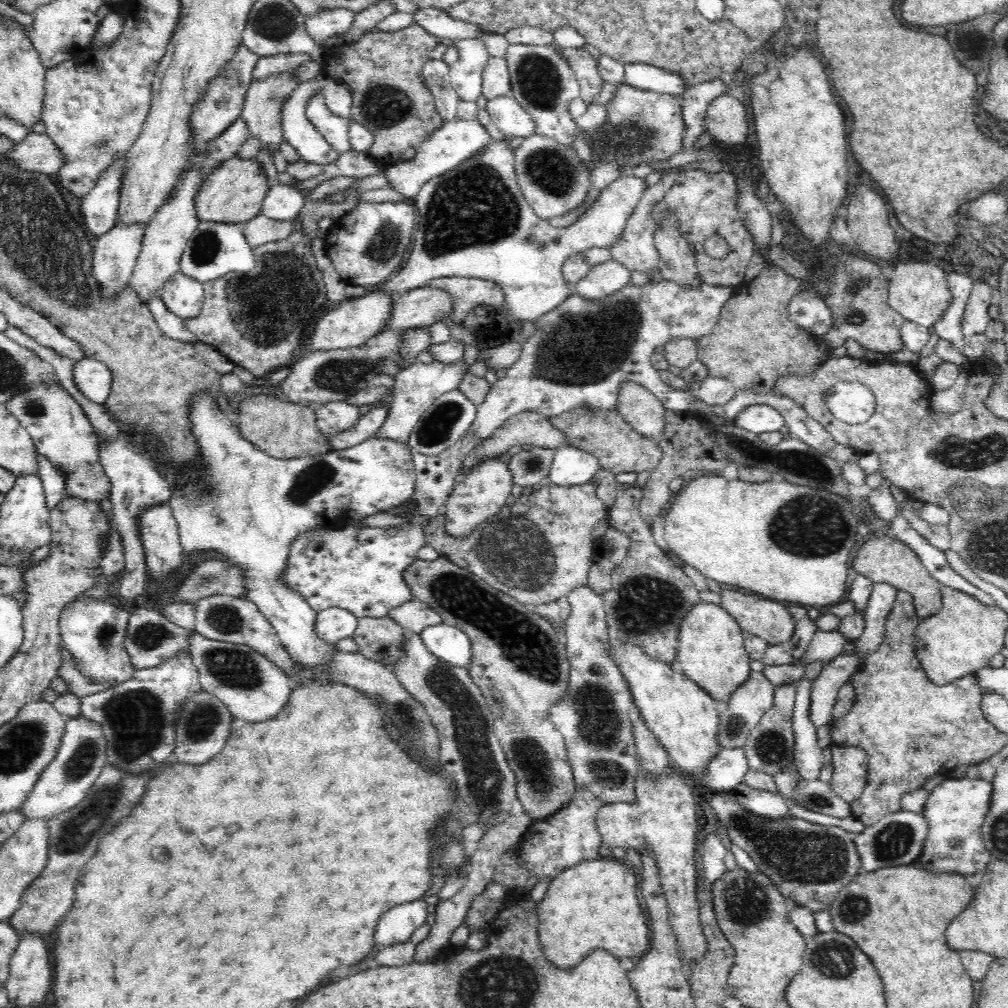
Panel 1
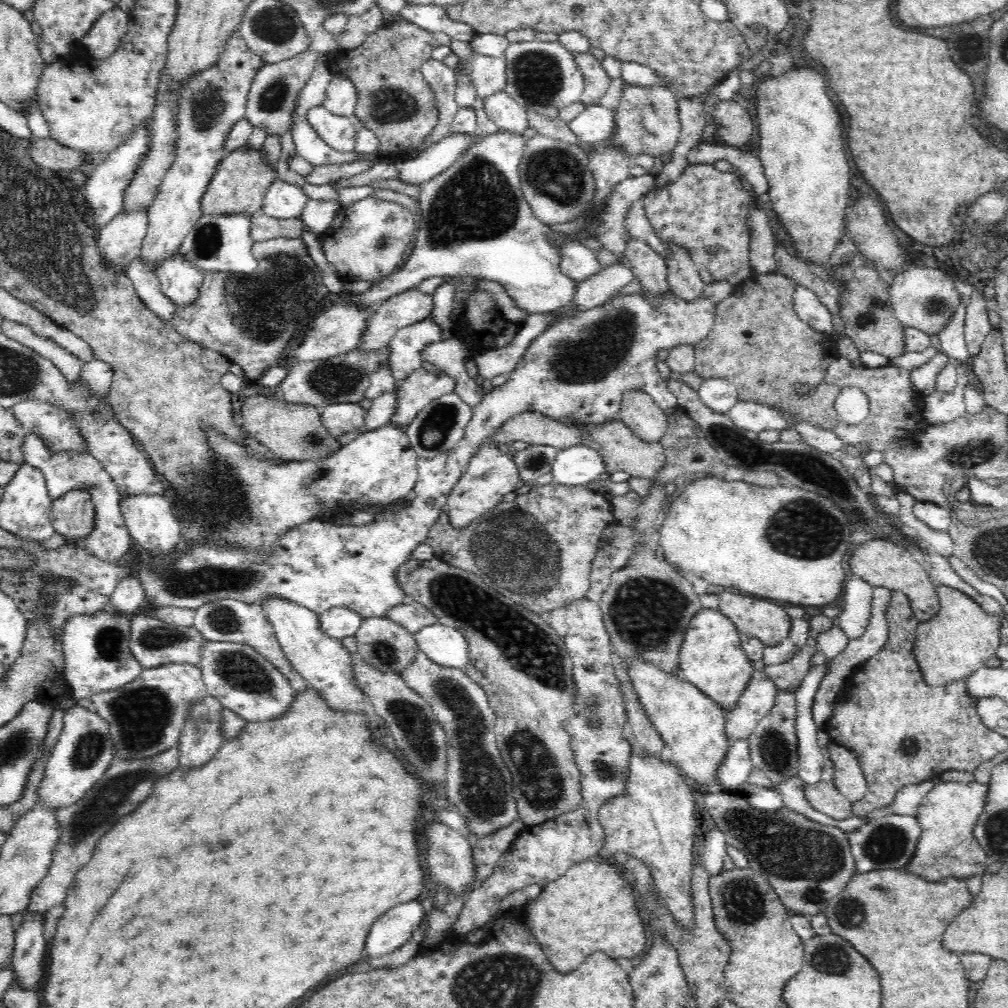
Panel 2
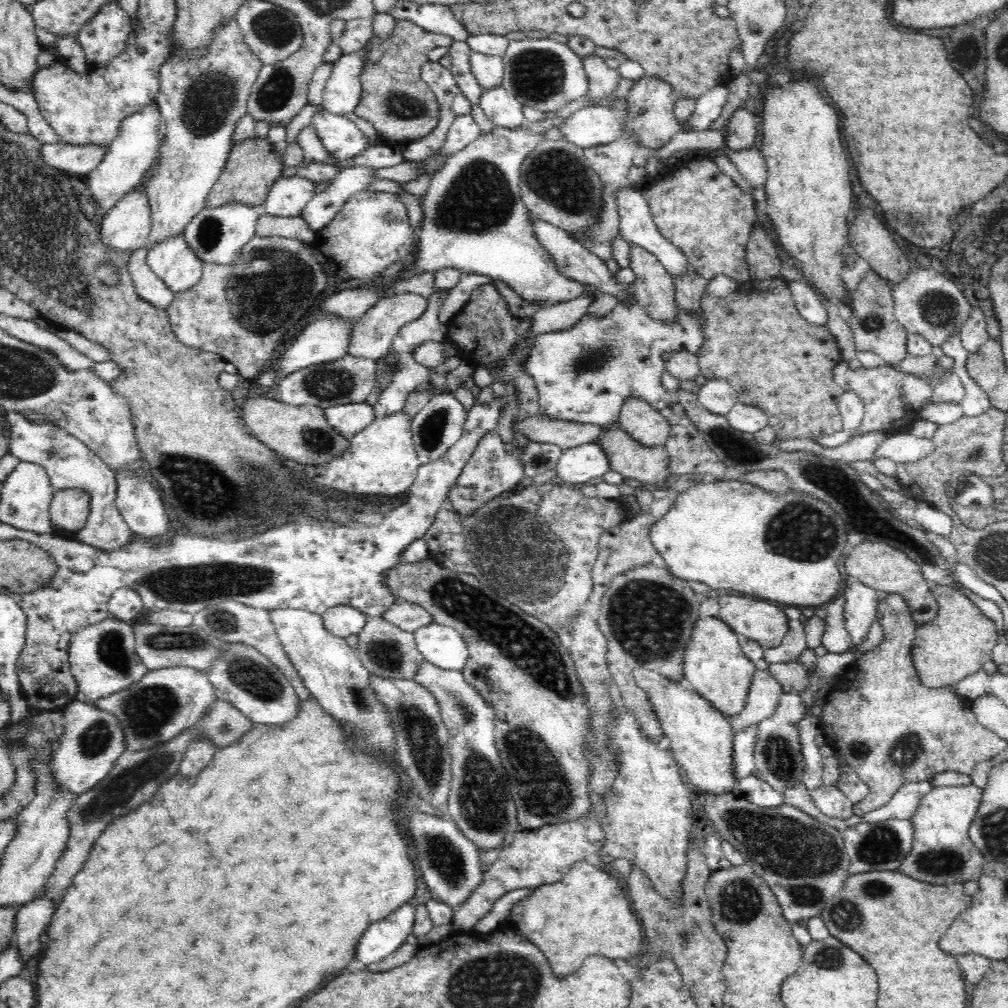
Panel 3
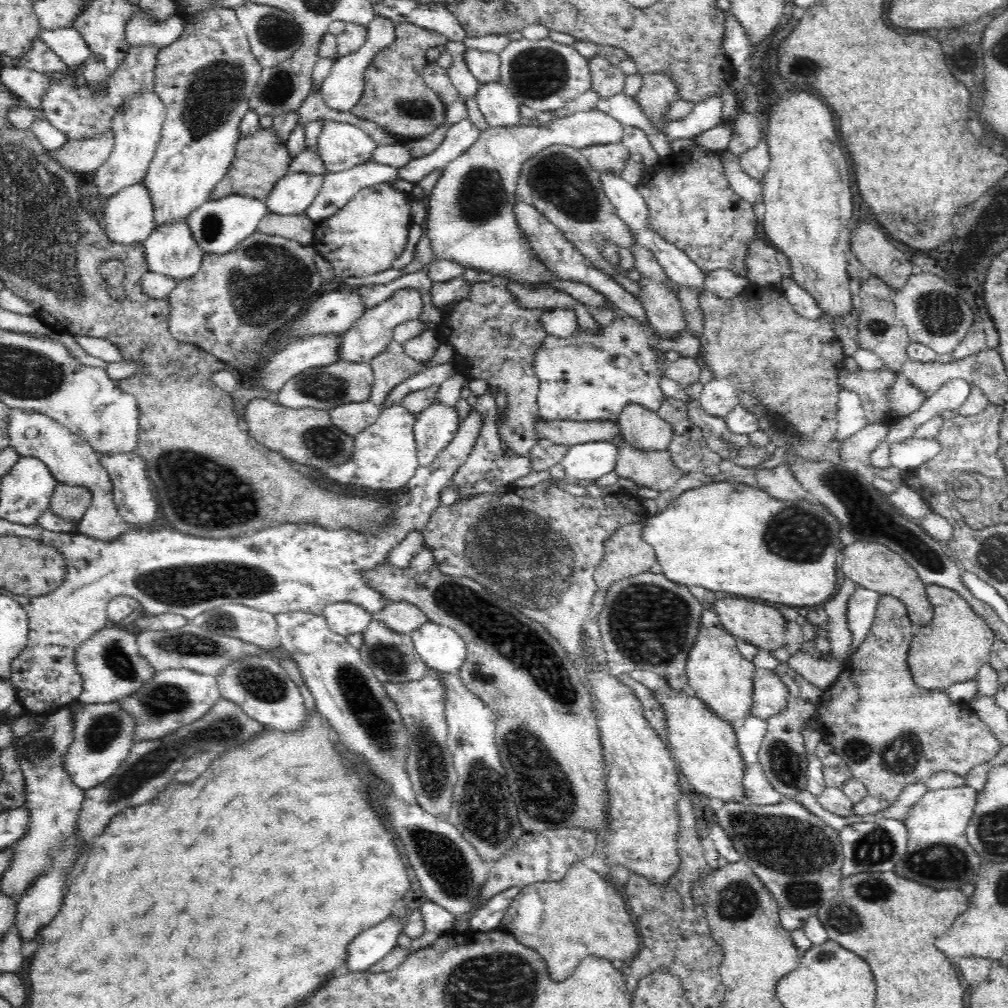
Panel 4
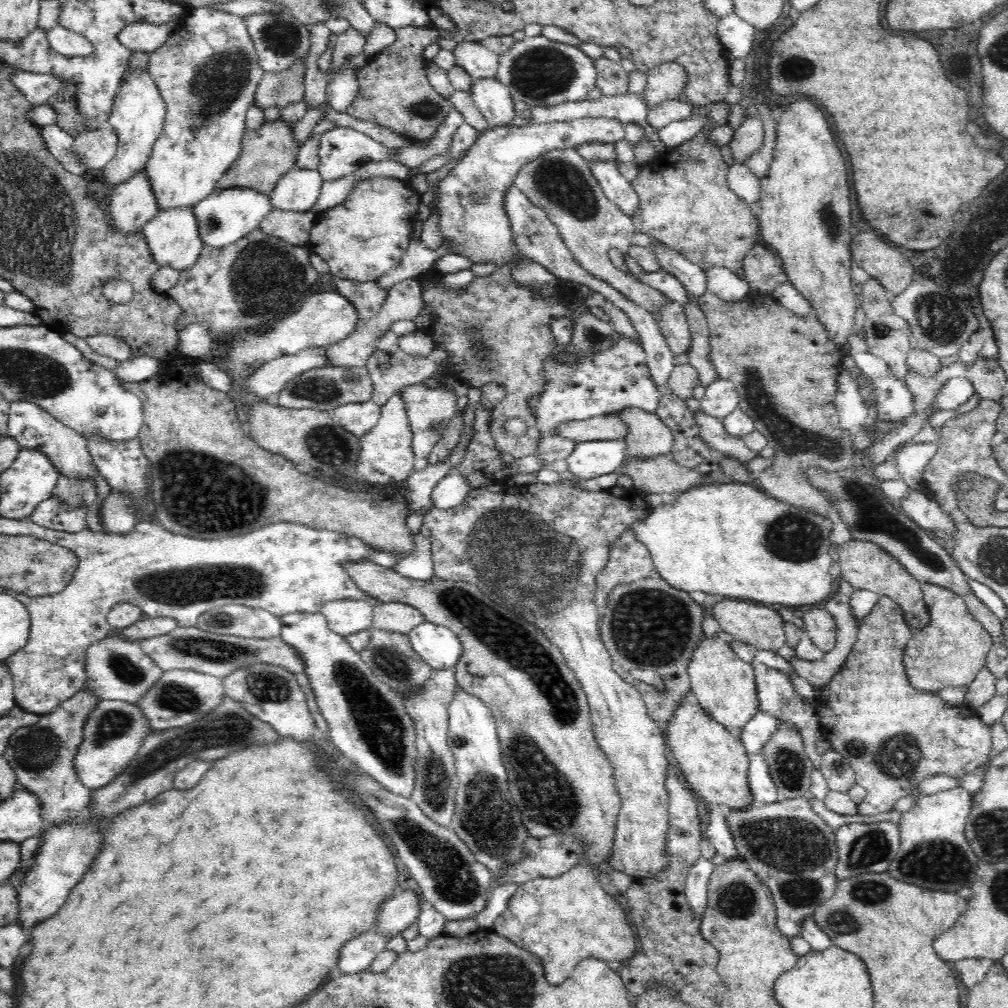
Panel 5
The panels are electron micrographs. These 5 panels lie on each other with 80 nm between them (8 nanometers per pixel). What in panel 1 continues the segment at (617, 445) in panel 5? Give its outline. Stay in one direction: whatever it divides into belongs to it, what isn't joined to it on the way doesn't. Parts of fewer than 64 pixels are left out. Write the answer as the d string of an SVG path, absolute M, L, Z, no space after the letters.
M566 444L555 450L548 478L556 486L574 486L589 481L599 468L593 454Z

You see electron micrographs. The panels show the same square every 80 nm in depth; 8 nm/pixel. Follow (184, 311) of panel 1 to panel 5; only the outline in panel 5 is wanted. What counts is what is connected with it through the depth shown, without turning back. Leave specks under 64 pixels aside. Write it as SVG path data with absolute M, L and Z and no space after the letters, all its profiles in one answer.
M194 207L159 212L159 216L156 216L154 221L148 222L143 235L153 263L160 268L167 266L178 273L182 273L194 269L200 254L202 254L203 244L198 236L196 219L194 219Z

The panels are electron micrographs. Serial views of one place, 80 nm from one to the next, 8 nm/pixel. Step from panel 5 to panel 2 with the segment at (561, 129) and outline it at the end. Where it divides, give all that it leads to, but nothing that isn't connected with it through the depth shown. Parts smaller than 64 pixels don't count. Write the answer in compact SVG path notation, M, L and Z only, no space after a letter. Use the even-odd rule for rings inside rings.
M599 102L585 105L584 110L567 124L583 147L597 147L612 136L613 110ZM498 130L498 134L480 138L451 168L424 182L416 198L418 226L414 243L400 269L365 291L346 292L337 301L380 304L429 279L460 277L490 280L500 284L512 299L513 305L528 317L532 314L557 312L572 303L577 284L561 272L562 251L560 245L556 244L556 235L550 225L536 219L521 190L519 162L524 154L524 146L526 139L522 136Z

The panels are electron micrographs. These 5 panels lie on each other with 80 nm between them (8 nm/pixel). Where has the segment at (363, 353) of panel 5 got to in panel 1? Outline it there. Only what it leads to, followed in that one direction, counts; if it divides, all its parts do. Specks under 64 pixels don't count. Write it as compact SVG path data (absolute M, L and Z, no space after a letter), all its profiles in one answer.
M422 286L408 290L406 293L398 295L394 298L394 312L392 312L392 318L386 322L388 329L408 329L408 328L424 328L429 327L436 322L441 322L448 330L452 337L458 337L462 339L464 344L472 344L476 340L476 336L466 331L462 323L454 322L454 298L452 293L448 293L448 290L434 286Z

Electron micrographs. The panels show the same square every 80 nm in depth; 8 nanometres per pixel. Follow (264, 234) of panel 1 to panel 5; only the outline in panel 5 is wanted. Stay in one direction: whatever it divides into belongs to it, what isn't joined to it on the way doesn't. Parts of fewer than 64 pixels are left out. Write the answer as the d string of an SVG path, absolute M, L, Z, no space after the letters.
M273 209L264 221L260 222L259 229L292 244L309 246L310 232L316 220L317 216L311 211L296 213Z

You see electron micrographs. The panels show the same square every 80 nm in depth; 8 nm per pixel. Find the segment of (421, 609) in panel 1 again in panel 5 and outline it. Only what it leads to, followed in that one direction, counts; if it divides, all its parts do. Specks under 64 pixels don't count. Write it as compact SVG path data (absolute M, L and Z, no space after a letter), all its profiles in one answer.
M380 602L373 608L372 628L408 635L424 622L427 620L420 610L403 602Z

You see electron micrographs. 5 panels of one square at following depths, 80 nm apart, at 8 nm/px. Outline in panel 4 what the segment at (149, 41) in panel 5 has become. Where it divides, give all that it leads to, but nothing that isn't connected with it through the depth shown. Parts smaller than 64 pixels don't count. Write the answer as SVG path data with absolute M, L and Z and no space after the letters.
M132 13L126 24L126 39L130 45L154 43L160 47L176 42L185 30L178 14L168 18L164 24L153 24L142 13Z

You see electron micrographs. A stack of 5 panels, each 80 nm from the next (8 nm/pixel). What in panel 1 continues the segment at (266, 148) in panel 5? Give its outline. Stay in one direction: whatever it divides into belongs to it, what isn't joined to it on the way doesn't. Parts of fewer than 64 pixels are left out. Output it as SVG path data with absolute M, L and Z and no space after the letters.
M236 156L226 160L212 175L204 179L196 191L194 207L199 222L219 222L240 225L261 214L264 198L269 191L268 179L256 160L242 160Z

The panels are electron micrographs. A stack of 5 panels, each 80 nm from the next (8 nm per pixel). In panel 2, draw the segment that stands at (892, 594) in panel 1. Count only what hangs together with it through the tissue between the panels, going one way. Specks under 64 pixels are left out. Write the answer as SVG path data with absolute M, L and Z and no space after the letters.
M873 587L871 600L872 614L870 614L870 619L868 619L868 626L865 634L861 638L855 640L850 639L850 643L844 652L840 653L836 658L829 660L829 663L827 663L827 667L825 668L826 674L824 674L824 678L820 680L820 686L817 687L812 707L813 719L820 727L824 727L824 724L832 718L834 708L838 706L840 692L842 692L842 688L844 688L844 684L846 684L846 678L848 678L848 676L853 676L854 670L858 669L870 657L880 653L882 648L887 644L887 641L889 640L887 613L888 606L890 606L890 600L892 600L892 594L893 590L890 589L890 587Z

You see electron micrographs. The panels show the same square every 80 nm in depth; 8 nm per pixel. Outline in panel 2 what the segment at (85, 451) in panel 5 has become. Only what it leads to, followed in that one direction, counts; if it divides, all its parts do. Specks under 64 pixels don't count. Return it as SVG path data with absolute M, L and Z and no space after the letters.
M28 432L26 444L24 444L24 455L26 455L28 465L38 468L44 475L51 502L56 502L58 498L62 498L62 495L70 492L76 485L88 484L90 486L90 490L87 490L87 492L90 493L92 502L94 502L94 510L96 510L94 512L96 514L94 516L94 526L96 528L92 528L92 534L86 538L91 554L108 564L120 562L124 556L129 554L130 534L121 514L117 490L113 486L108 473L92 454L90 456L87 456L87 454L69 454L69 452L51 454L35 434Z

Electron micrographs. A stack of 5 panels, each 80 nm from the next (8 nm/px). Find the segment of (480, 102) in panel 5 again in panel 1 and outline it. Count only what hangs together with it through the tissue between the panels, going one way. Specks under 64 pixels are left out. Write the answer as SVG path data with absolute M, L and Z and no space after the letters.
M513 97L488 99L491 123L508 138L529 138L535 134L535 122L528 111Z

